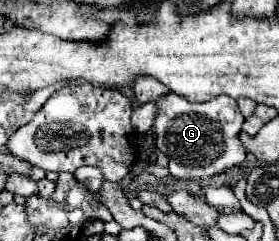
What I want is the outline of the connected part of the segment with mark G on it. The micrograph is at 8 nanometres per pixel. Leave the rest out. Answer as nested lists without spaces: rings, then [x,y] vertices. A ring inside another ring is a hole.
[[[168,92],[154,104],[158,106],[154,116],[156,144],[168,156],[168,170],[174,178],[198,182],[228,172],[244,162],[246,150],[238,138],[244,116],[240,114],[236,100],[230,96],[218,96],[210,102],[194,104],[174,92]]]

